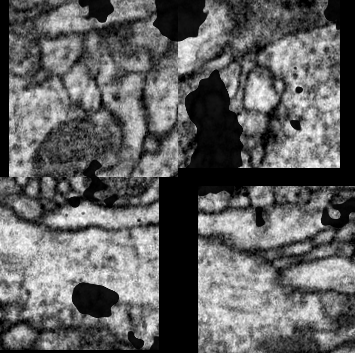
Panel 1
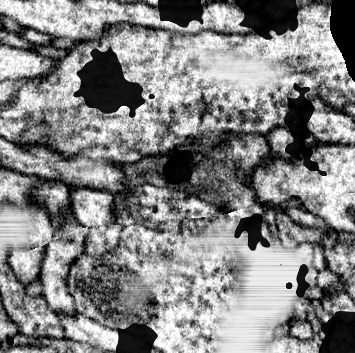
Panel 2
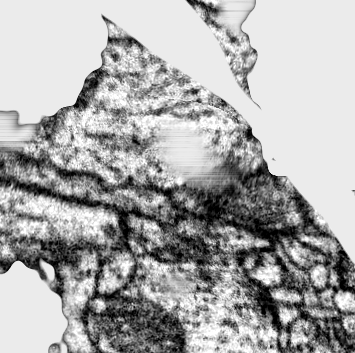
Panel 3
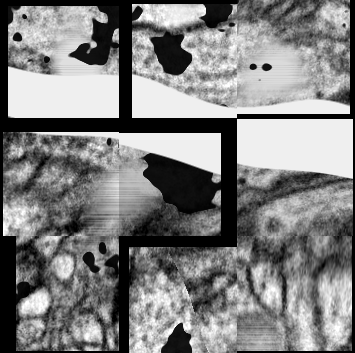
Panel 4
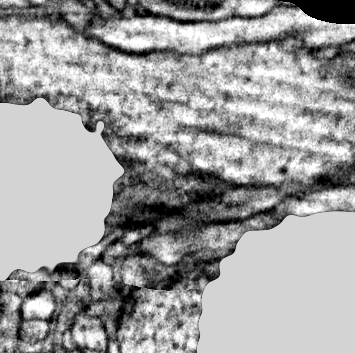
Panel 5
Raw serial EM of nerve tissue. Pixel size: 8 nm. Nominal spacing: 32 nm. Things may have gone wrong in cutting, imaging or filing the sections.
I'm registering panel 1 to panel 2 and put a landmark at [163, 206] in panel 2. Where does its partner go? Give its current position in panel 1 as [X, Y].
[317, 46]

